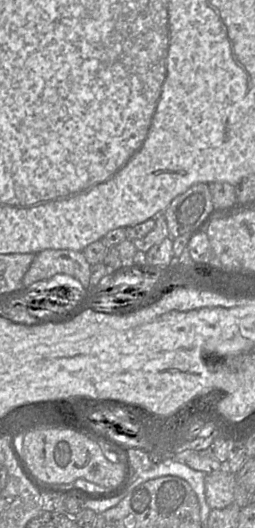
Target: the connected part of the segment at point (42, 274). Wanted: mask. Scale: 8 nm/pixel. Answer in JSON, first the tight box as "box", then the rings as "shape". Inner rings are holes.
{"box":[23,249,91,289],"shape":[[[46,249],[35,254],[23,276],[23,288],[57,274],[73,276],[85,289],[90,287],[91,264],[82,251]]]}

